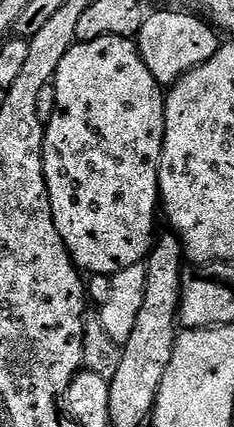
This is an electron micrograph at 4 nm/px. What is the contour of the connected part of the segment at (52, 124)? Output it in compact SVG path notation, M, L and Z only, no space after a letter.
M99 37L95 41L76 42L63 61L59 61L57 75L51 84L55 93L53 116L45 123L45 140L43 141L43 173L49 194L49 208L53 214L55 229L63 241L63 245L73 258L73 264L82 272L90 271L93 275L112 277L123 269L131 269L131 265L144 263L155 242L153 235L153 218L159 215L159 196L157 193L157 170L161 164L163 151L163 133L165 132L165 95L162 84L151 77L151 69L143 61L136 42L123 37Z

